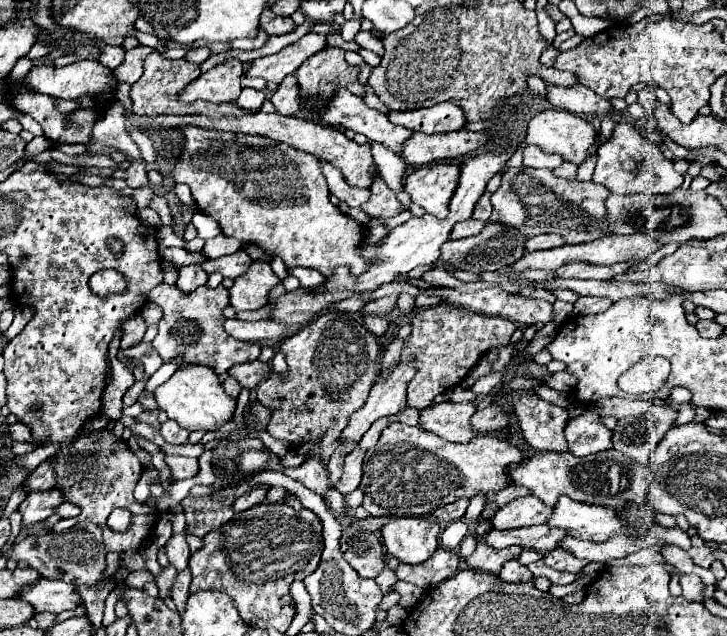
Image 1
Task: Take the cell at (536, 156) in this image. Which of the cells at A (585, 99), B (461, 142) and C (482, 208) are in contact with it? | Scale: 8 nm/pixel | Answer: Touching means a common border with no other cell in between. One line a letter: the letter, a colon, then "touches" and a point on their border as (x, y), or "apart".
A: apart
B: apart
C: apart

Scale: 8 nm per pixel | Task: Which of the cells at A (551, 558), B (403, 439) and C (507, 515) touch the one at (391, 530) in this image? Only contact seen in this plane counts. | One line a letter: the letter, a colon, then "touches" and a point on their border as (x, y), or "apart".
A: apart
B: touches (410, 515)
C: apart

